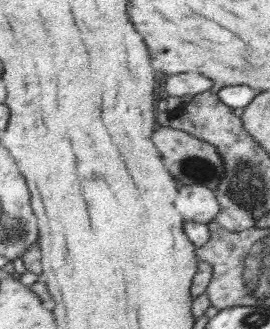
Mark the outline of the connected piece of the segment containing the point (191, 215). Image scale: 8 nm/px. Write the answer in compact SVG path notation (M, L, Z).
M197 184L180 185L174 206L185 220L204 224L212 221L221 209L215 191Z

